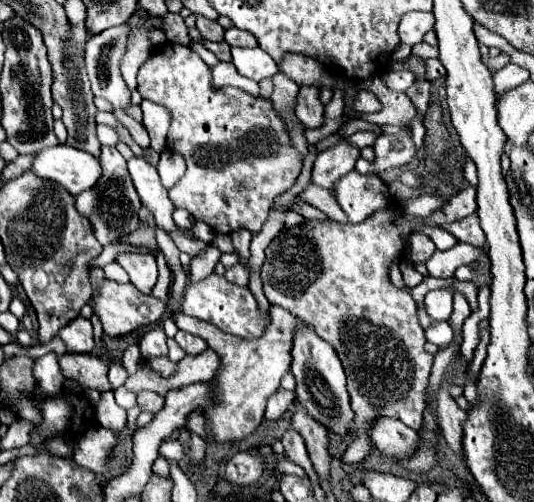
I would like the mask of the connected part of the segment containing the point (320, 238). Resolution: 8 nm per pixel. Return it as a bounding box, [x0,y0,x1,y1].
[261,187,475,465]

